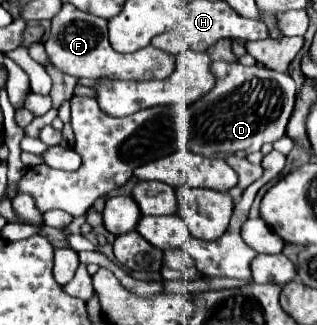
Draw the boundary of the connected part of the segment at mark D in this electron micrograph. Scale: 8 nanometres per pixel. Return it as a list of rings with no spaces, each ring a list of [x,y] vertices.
[[[213,62],[215,86],[197,102],[199,138],[191,140],[191,150],[201,156],[235,154],[247,156],[261,150],[263,144],[273,144],[285,136],[287,122],[293,112],[297,86],[285,72],[267,66],[243,66],[235,62]]]

